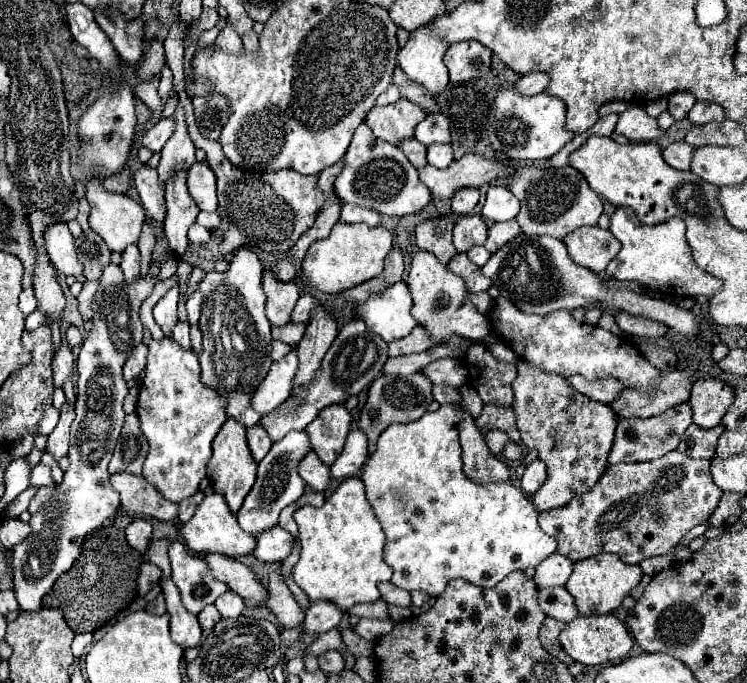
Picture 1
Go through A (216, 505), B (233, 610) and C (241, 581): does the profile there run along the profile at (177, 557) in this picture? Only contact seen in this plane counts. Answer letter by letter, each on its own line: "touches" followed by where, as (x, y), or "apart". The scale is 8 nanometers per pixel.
A: touches (188, 549)
B: touches (220, 595)
C: touches (213, 575)

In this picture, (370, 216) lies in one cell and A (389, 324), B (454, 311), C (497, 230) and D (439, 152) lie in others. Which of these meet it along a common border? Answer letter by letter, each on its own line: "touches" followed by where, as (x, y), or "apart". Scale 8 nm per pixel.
A: apart
B: apart
C: apart
D: apart

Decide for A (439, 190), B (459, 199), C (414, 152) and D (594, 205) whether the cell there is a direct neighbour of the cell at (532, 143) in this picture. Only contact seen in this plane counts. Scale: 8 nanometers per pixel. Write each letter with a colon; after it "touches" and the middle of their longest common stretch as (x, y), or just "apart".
A: touches (510, 160)
B: apart
C: apart
D: touches (529, 162)

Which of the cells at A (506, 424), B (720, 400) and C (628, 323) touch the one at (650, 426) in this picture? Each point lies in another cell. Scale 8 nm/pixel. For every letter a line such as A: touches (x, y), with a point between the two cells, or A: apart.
A: apart
B: touches (691, 411)
C: apart

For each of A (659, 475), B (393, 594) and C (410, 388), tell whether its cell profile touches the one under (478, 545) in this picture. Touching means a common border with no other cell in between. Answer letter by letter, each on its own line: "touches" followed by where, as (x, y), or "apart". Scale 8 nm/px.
A: touches (547, 533)
B: touches (400, 587)
C: touches (389, 426)

